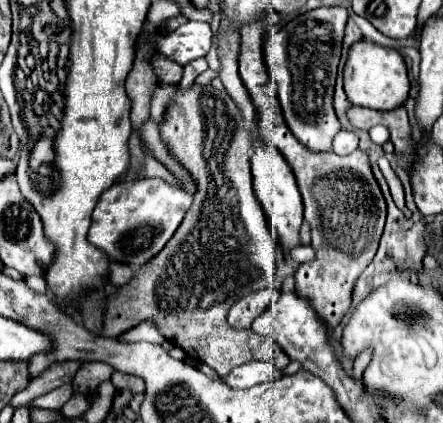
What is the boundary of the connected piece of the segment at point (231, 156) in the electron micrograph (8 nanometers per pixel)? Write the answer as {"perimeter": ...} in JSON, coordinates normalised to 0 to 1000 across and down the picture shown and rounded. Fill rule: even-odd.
{"perimeter":[[[438,201],[424,215],[397,220],[361,314],[384,366],[424,404],[424,414],[442,433],[433,489],[420,499],[415,522],[375,574],[375,584],[334,622],[325,622],[302,645],[302,655],[284,674],[275,674],[253,707],[244,707],[230,792],[262,801],[307,764],[348,754],[384,811],[411,820],[433,853],[474,863],[497,896],[510,896],[519,872],[528,872],[533,863],[573,849],[609,853],[623,872],[637,877],[655,858],[655,849],[641,839],[641,830],[632,830],[628,811],[578,792],[569,778],[528,778],[510,759],[524,716],[533,716],[555,693],[569,693],[591,674],[632,678],[623,664],[623,574],[614,565],[614,546],[605,546],[605,527],[596,527],[596,504],[587,499],[587,480],[569,452],[564,371],[573,348],[569,310],[555,300],[546,262],[510,215],[483,215],[474,201]]]}

